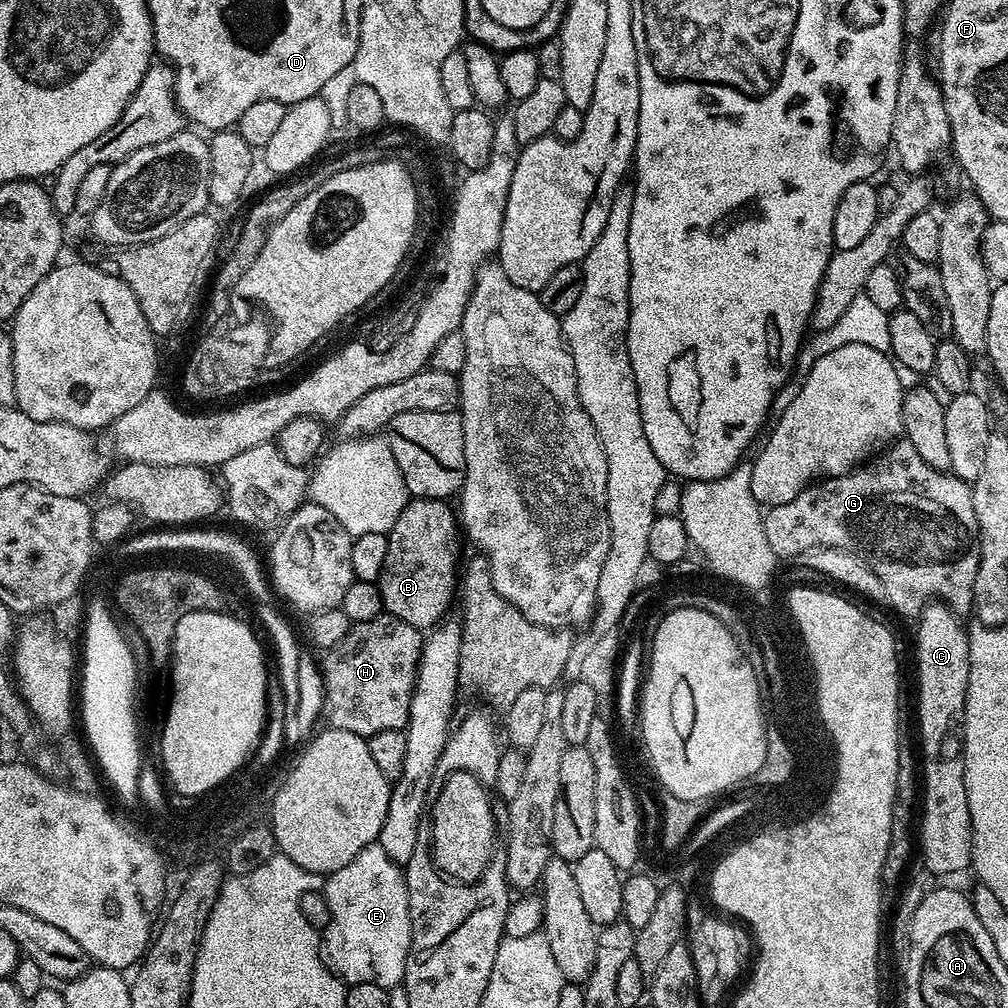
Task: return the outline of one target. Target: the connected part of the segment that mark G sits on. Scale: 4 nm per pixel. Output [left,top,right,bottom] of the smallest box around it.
[764,438,980,618]

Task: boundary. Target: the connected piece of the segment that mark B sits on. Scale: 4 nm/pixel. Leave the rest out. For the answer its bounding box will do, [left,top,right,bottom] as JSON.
[378,499,458,630]

